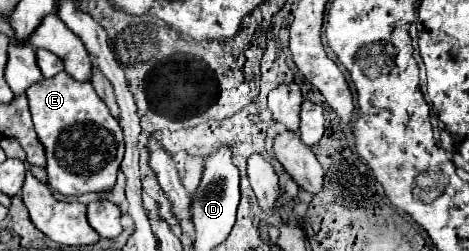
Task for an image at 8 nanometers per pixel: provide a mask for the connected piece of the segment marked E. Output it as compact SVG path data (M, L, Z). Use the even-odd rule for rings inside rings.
M59 72L53 78L45 78L43 82L35 82L27 88L29 110L33 116L35 132L45 146L47 152L47 184L59 190L65 196L77 196L87 192L109 192L117 182L117 170L123 160L123 132L119 130L119 122L111 116L107 106L95 94L91 82L77 82L67 72Z

